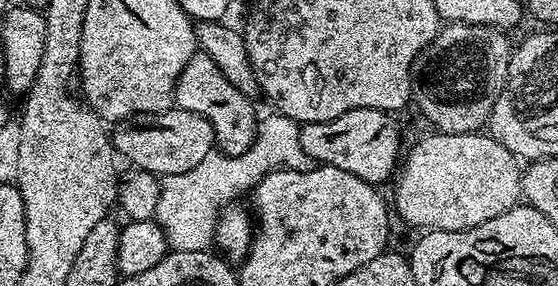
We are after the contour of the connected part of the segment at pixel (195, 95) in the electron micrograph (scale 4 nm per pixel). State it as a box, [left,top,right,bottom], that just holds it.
[173,53,259,158]

